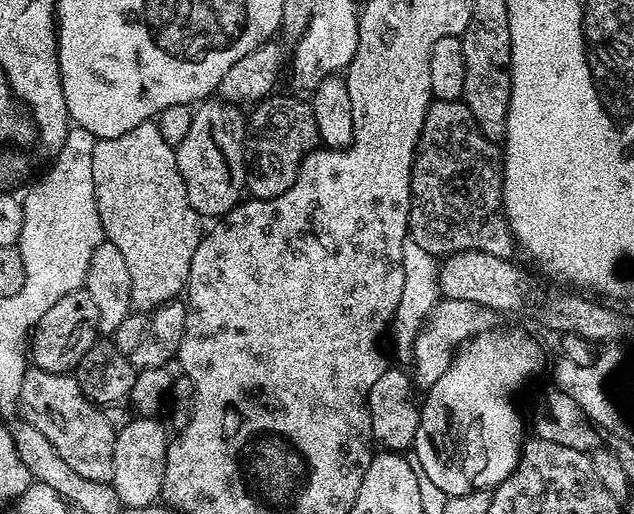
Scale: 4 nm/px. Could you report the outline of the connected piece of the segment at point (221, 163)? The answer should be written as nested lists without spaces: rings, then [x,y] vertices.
[[[212,98],[207,102],[201,103],[199,107],[193,111],[190,131],[186,134],[186,138],[182,138],[182,142],[180,144],[175,145],[175,150],[176,165],[182,174],[182,182],[186,182],[186,198],[190,198],[190,206],[194,206],[194,210],[198,213],[198,215],[200,215],[200,217],[208,218],[208,216],[212,216],[211,218],[223,218],[228,215],[229,210],[235,208],[237,204],[241,203],[243,196],[240,195],[245,195],[246,185],[250,175],[249,169],[244,169],[244,140],[246,144],[246,137],[249,135],[249,132],[250,128],[246,123],[246,112],[241,105],[229,104],[219,98]]]

